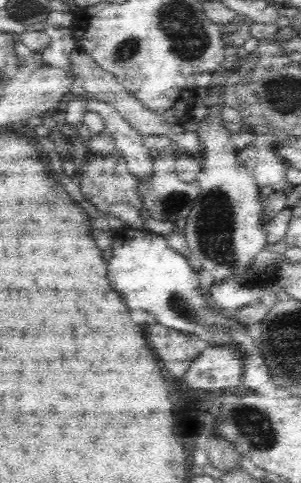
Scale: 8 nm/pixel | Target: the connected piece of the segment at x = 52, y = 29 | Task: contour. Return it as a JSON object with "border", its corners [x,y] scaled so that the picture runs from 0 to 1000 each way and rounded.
{"border":[[[153,54],[140,64],[169,79],[166,93],[143,106],[143,124],[153,135],[239,149],[236,112],[249,106],[249,79],[236,58],[199,54]]]}

